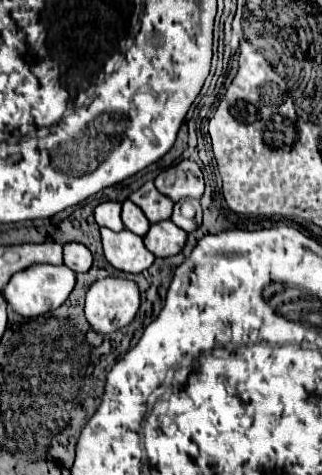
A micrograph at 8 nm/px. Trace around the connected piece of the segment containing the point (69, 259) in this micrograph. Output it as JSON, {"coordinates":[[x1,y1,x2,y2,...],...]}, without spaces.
{"coordinates":[[65,243,63,245,63,263,75,273,87,271,91,267,93,255,83,243]]}

